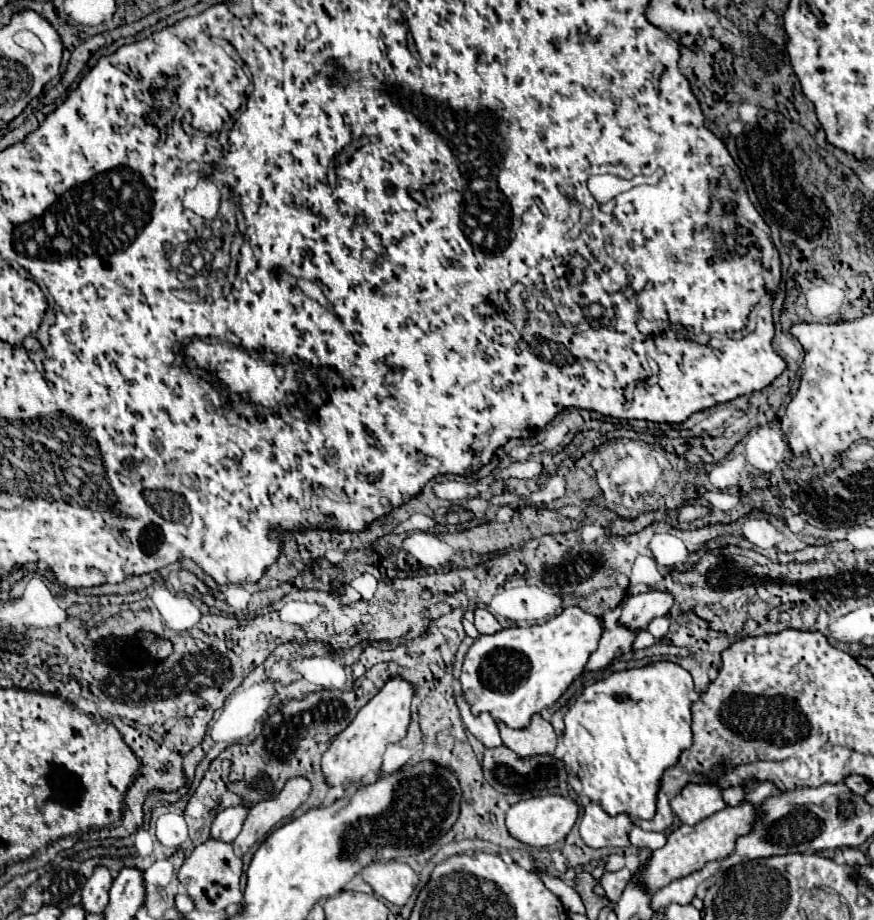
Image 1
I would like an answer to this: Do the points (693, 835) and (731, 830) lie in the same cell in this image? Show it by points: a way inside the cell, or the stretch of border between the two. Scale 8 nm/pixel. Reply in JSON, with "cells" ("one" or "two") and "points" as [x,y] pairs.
{"cells":"one","points":[[714,840]]}

